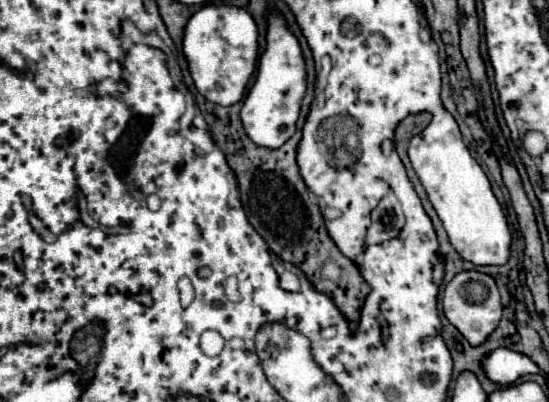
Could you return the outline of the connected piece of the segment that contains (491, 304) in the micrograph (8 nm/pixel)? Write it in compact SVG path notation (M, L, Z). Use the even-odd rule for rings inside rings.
M460 272L454 276L454 280L446 286L444 290L444 298L442 298L442 306L444 306L444 314L446 318L460 330L460 334L474 346L482 344L486 340L488 334L494 332L500 316L502 316L503 307L500 304L500 294L498 294L498 288L494 284L494 278L488 276L488 274L480 274L480 272ZM470 280L476 280L476 282L482 282L486 288L488 288L488 298L482 300L482 302L468 302L464 298L464 284L470 282Z

